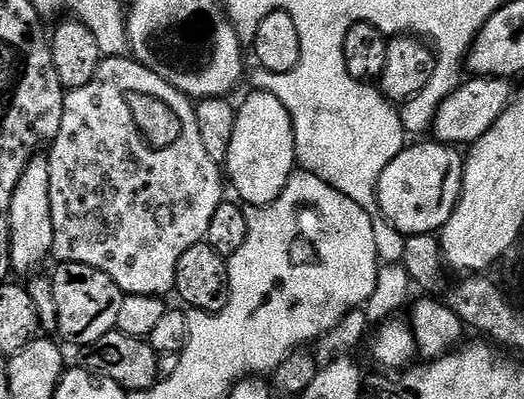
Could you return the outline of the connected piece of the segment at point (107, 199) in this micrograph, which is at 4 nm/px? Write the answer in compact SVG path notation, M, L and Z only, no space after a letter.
M130 56L104 57L99 64L97 75L85 87L70 90L63 99L61 127L54 141L50 142L49 150L49 207L53 207L53 247L54 260L62 263L85 263L85 267L97 267L97 271L105 271L117 287L126 295L149 295L163 297L170 294L175 287L177 263L181 263L181 255L189 251L189 247L200 244L209 231L209 223L213 219L213 211L225 200L225 177L221 172L220 162L209 159L205 147L201 144L201 131L197 131L197 115L192 98L187 97L177 87L173 87L161 75L149 71L139 61Z

